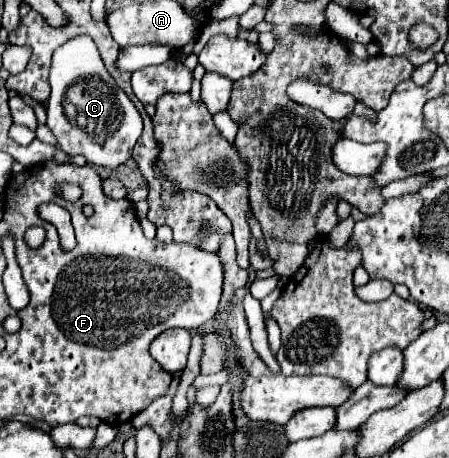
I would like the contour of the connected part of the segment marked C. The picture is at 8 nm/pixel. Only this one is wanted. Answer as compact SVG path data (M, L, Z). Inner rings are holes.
M74 36L54 52L50 86L52 96L46 102L46 124L66 154L82 154L90 164L108 168L116 168L130 158L142 132L142 118L104 68L90 36Z

